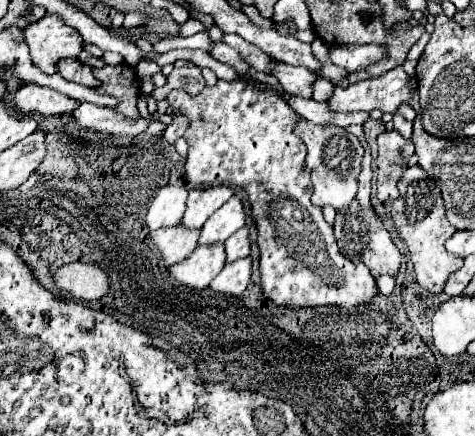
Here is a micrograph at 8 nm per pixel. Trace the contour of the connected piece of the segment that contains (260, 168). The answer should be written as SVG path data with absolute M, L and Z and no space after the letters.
M219 80L215 86L205 86L197 96L187 94L185 90L173 90L167 100L171 108L181 110L181 114L189 118L189 128L183 134L189 144L189 156L185 162L187 180L205 186L227 184L241 188L251 204L251 214L257 228L257 246L261 252L261 292L267 302L297 310L319 306L357 308L361 304L373 304L379 290L369 268L363 262L353 264L341 254L333 238L333 228L325 222L321 208L313 206L311 202L313 188L309 170L305 168L307 146L303 146L303 142L299 142L299 138L293 134L301 116L293 112L283 98L257 92L247 88L243 82Z

